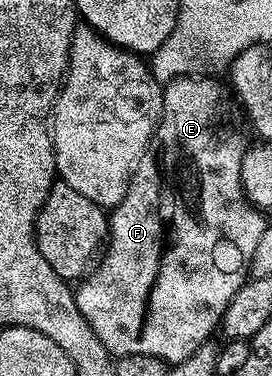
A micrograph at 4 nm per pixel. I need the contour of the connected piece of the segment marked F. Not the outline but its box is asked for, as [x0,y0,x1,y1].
[74,151,160,358]

